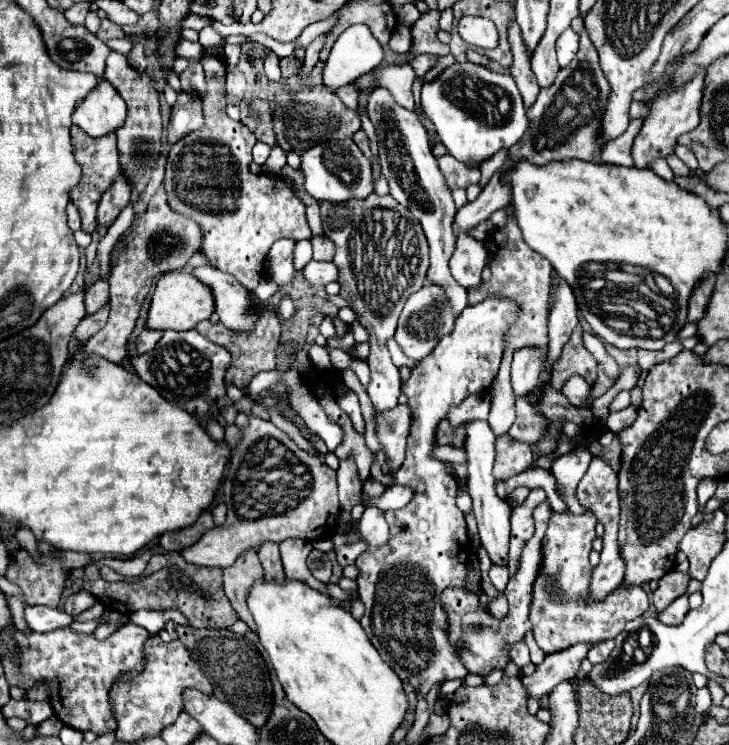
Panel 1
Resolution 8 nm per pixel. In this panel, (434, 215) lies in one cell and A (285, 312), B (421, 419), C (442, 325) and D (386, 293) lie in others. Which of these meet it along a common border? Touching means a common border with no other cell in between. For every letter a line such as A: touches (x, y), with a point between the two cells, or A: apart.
A: apart
B: touches (462, 311)
C: touches (444, 297)
D: touches (422, 230)

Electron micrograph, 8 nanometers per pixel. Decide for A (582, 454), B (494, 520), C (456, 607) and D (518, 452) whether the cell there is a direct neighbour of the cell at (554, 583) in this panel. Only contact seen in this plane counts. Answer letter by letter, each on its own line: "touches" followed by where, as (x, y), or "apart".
A: touches (576, 514)
B: apart
C: touches (542, 562)
D: apart

